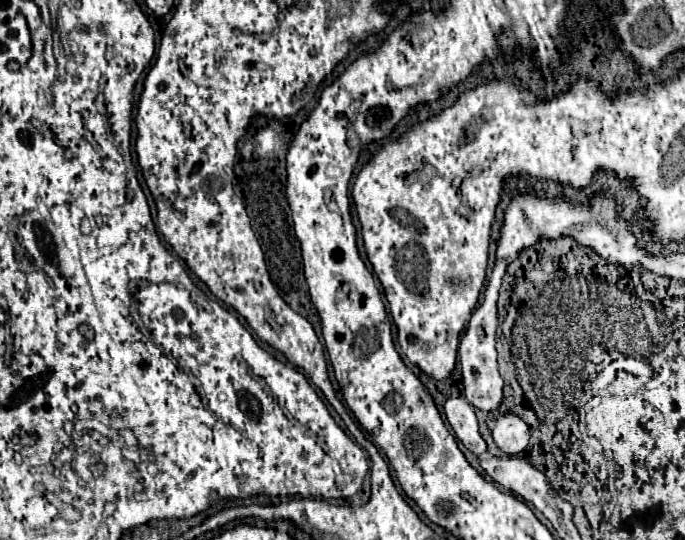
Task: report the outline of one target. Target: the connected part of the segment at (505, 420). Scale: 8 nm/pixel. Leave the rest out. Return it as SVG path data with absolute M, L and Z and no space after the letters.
M508 411L496 419L496 427L492 435L494 435L498 449L502 449L508 455L518 455L528 445L530 429L516 413Z

